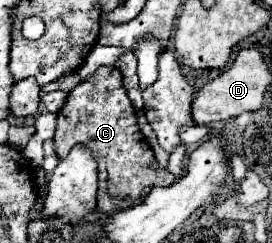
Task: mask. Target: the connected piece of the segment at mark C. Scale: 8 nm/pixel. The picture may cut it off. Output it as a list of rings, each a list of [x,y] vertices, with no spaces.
[[[100,66],[88,80],[80,82],[58,112],[56,154],[64,158],[76,142],[88,146],[98,162],[98,208],[106,214],[136,206],[154,186],[176,182],[176,176],[166,168],[154,168],[154,152],[138,130],[136,112],[122,86],[122,74],[114,66]]]

